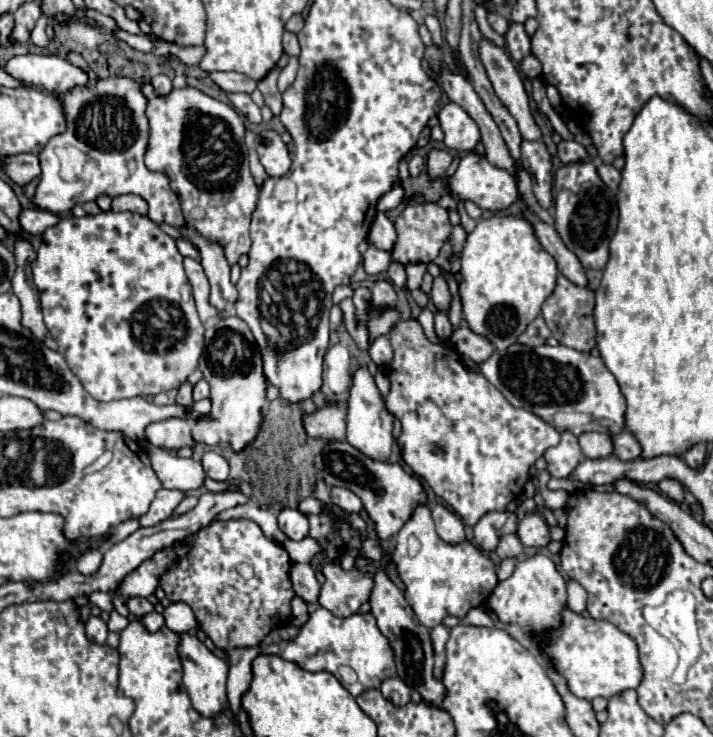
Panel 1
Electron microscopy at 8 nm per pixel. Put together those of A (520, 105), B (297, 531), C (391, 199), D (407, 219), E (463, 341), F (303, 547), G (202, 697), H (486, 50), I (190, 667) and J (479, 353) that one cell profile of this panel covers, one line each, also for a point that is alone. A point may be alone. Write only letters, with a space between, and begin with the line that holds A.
A H
B
C
D
E J
F
G I

